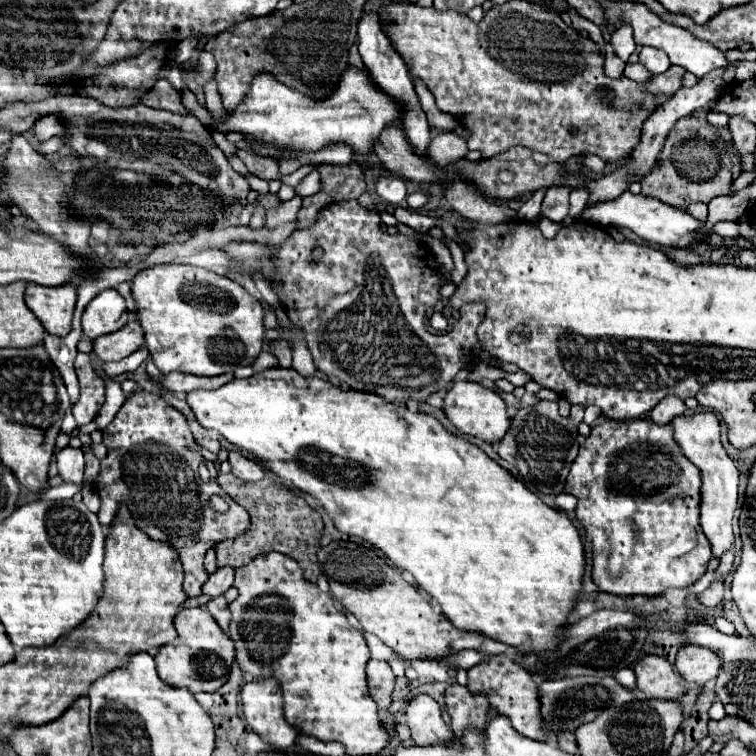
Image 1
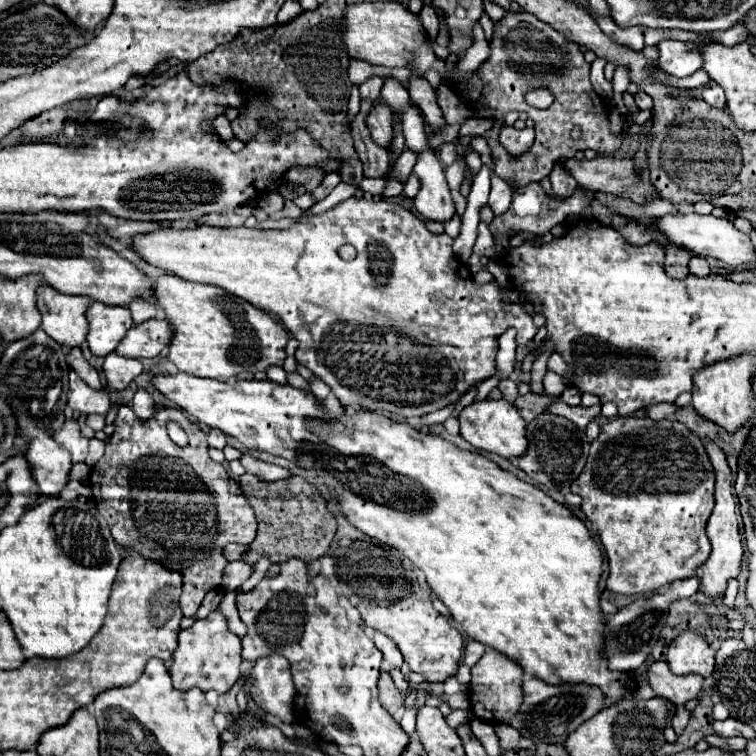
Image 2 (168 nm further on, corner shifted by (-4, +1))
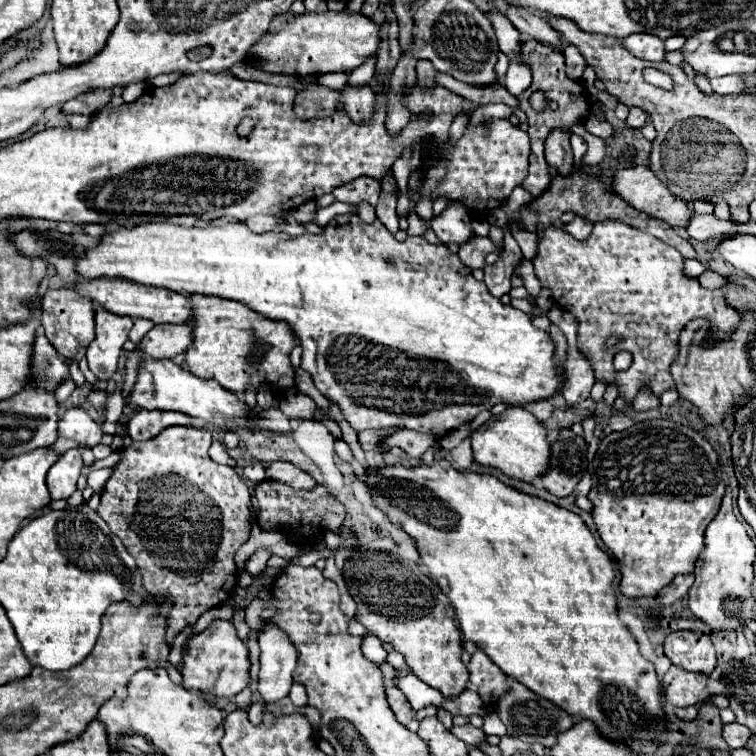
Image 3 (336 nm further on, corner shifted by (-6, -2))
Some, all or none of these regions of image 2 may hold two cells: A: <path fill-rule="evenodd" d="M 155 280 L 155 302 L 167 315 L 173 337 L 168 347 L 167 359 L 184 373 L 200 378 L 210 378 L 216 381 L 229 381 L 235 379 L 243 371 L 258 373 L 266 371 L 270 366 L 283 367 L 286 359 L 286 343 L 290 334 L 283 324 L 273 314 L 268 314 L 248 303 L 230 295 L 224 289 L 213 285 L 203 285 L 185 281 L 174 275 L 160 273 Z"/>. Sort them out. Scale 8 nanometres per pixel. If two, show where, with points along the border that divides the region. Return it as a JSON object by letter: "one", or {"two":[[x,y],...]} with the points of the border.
{"A":"one"}

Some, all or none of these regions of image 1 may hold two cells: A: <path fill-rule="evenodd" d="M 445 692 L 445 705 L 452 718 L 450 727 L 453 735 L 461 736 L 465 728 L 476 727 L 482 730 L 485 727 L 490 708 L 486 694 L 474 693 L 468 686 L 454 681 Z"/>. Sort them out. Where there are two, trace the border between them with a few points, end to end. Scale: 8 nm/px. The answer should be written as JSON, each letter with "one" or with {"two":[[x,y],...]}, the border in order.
{"A":"one"}

